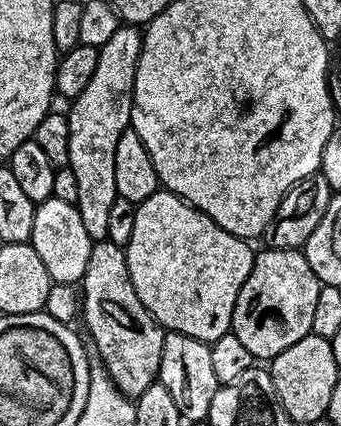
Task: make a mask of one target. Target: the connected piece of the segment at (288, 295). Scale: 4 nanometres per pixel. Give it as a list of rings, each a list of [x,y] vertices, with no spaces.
[[[260,249],[245,284],[241,284],[241,292],[237,292],[230,333],[235,334],[245,348],[249,348],[256,360],[276,358],[285,352],[285,348],[293,348],[297,340],[311,333],[320,285],[302,249]]]

